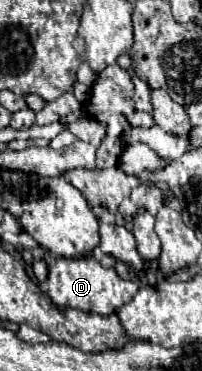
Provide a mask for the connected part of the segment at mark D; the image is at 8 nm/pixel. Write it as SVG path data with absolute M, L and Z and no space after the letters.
M58 257L56 261L50 263L50 273L46 283L48 283L48 295L56 307L80 309L86 313L98 313L102 317L116 313L118 307L128 303L138 291L138 285L134 281L120 279L114 269L104 269L100 261L94 257L82 257L82 259Z

